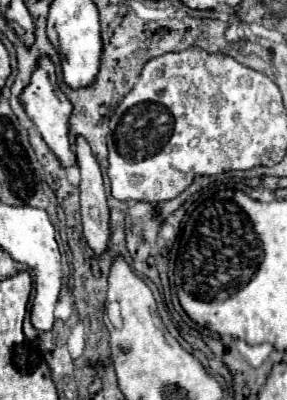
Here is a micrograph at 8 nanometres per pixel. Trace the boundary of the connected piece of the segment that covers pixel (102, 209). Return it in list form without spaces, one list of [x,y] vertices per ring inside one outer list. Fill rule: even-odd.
[[[82,135],[76,137],[76,159],[80,169],[80,205],[82,205],[82,223],[84,237],[94,253],[102,253],[108,245],[110,225],[108,225],[108,205],[102,185],[102,173],[98,161],[94,159],[90,145]]]

